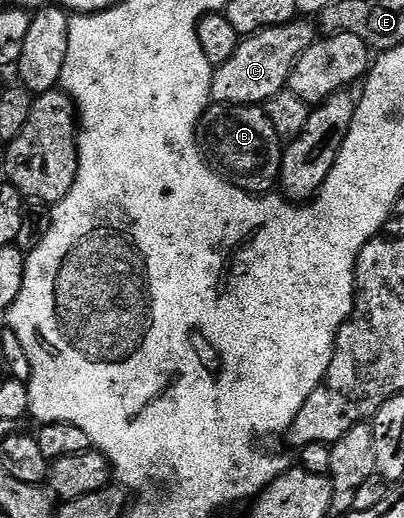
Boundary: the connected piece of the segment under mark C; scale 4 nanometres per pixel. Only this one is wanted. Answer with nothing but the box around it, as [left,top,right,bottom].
[210,19,320,106]

